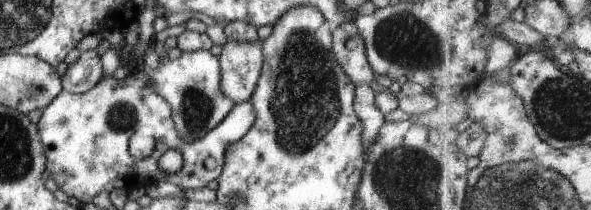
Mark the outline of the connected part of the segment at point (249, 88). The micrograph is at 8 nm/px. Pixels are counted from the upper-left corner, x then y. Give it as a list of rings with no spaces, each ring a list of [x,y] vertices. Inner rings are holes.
[[[227,41],[218,54],[220,90],[233,104],[249,100],[262,68],[262,42]]]

